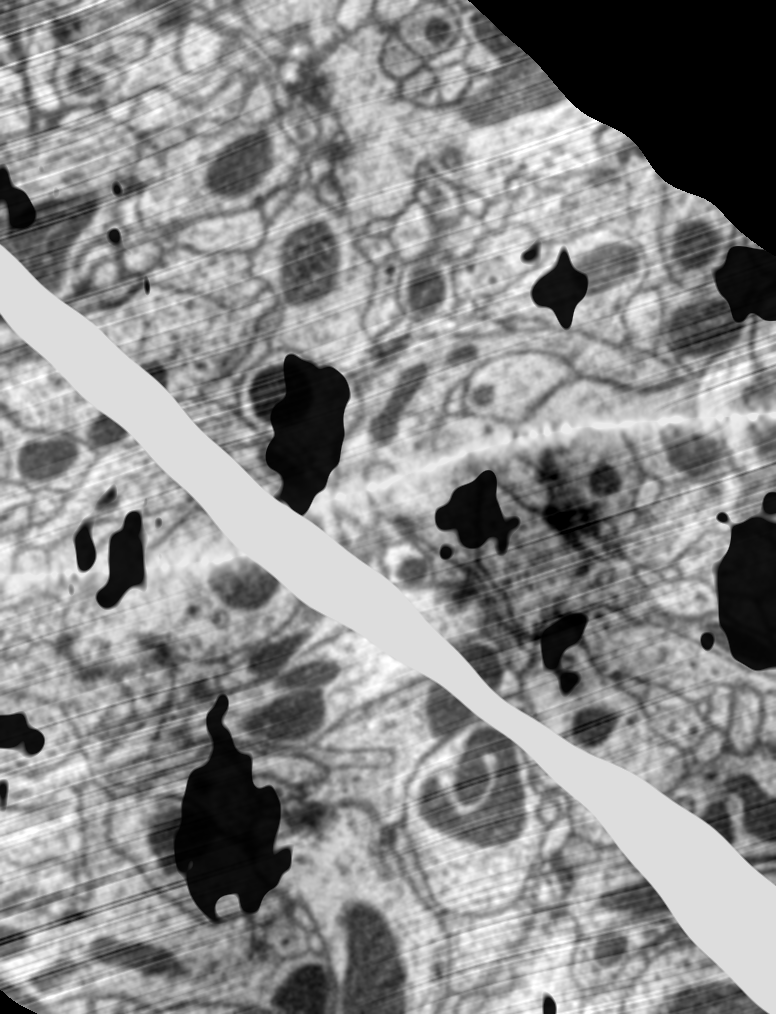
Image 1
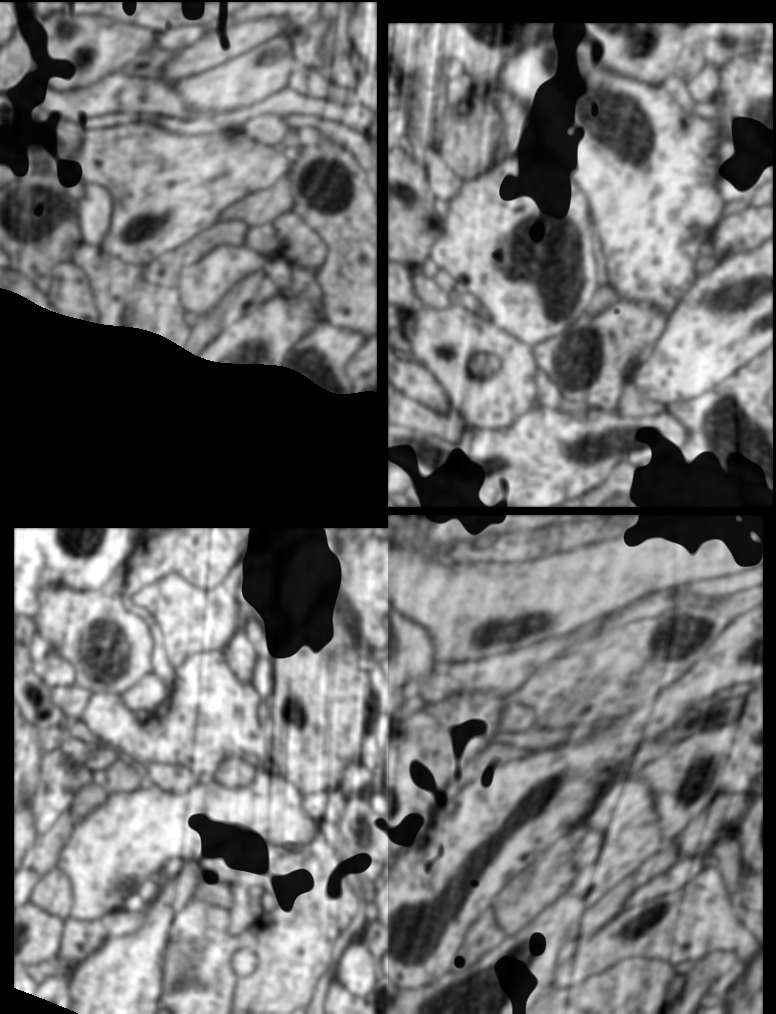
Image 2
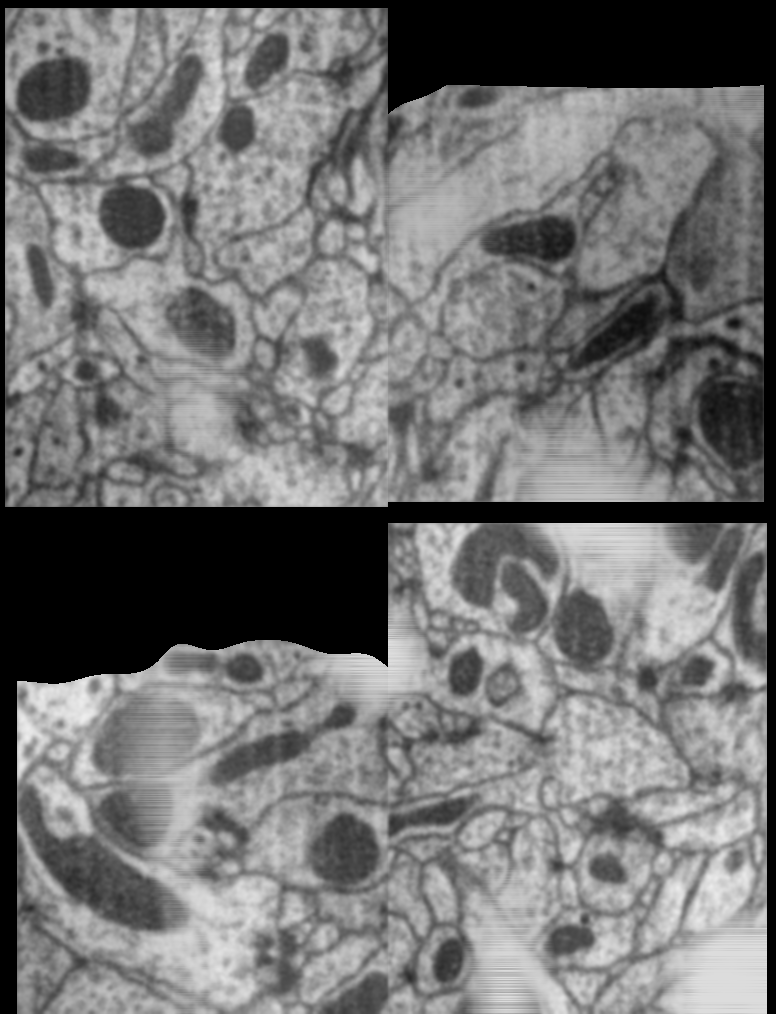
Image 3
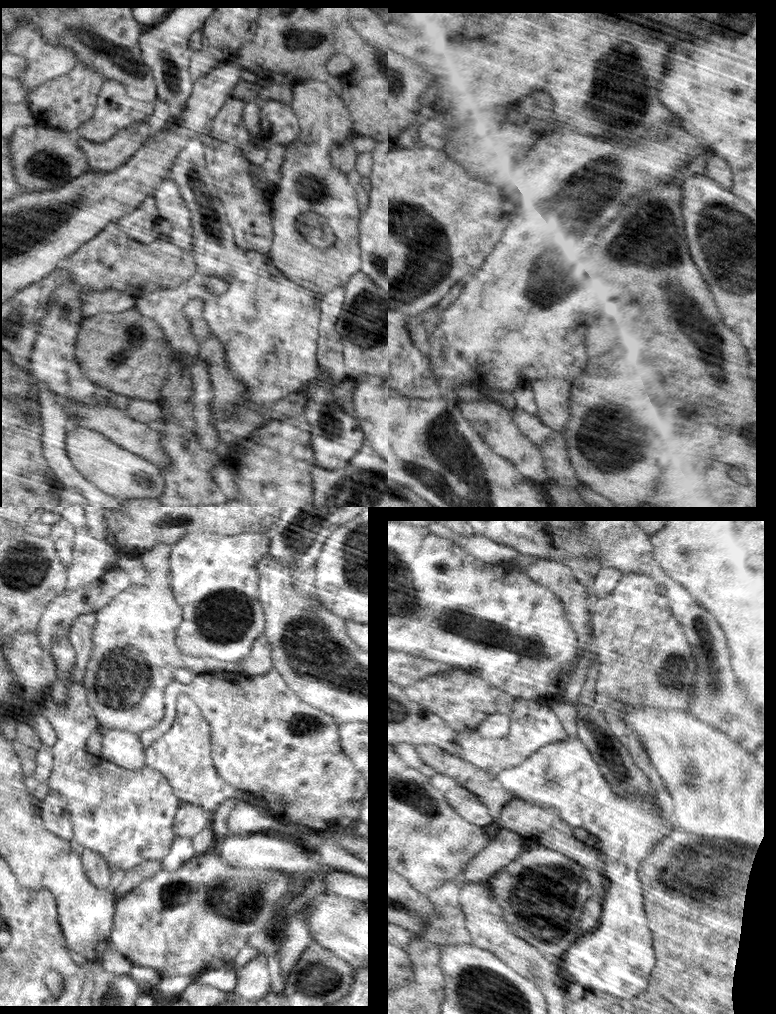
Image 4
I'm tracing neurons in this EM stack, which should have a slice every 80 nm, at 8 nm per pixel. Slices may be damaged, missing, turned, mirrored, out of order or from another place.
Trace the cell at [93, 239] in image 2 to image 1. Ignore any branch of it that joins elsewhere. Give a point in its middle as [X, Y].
[642, 317]

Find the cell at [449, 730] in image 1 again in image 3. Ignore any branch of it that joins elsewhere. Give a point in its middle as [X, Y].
[602, 594]

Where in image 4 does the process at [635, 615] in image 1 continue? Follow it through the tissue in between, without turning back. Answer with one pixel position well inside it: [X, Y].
[169, 199]

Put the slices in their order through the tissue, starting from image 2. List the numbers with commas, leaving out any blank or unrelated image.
2, 4, 3, 1

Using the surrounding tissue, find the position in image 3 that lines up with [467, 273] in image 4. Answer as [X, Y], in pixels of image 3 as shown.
[167, 997]

